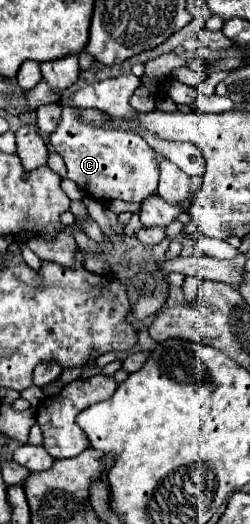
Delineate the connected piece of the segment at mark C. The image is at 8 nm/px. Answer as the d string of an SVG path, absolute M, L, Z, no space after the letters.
M64 106L62 118L56 132L50 136L54 150L64 158L68 168L68 178L74 180L90 198L98 202L124 200L142 202L158 186L158 162L160 156L148 148L146 140L132 130L122 130L116 126L88 124L82 118L82 108Z

